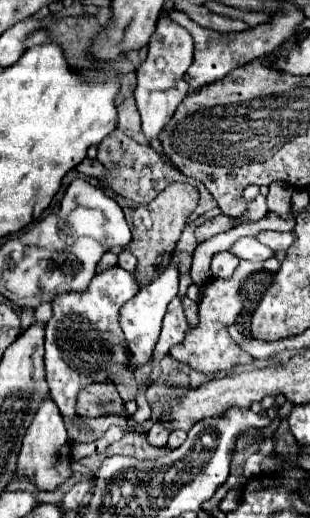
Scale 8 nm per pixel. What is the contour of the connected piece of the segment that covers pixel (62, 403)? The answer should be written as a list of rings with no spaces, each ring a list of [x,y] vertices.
[[[111,267],[95,275],[89,287],[81,293],[61,293],[53,299],[53,317],[47,323],[45,335],[45,367],[51,399],[57,403],[61,415],[73,423],[79,421],[75,413],[77,393],[93,381],[115,381],[129,361],[123,333],[119,327],[119,309],[139,291],[133,275],[121,267]]]

